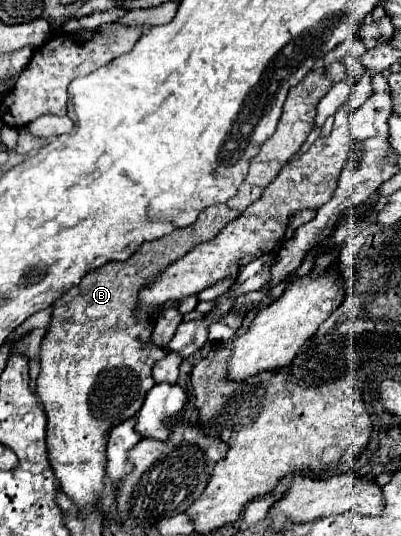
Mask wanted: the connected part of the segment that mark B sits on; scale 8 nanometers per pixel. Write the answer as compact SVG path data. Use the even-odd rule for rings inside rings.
M311 70L297 86L289 90L289 96L283 106L283 116L277 124L277 132L261 146L259 154L251 160L249 174L245 176L241 188L237 194L217 206L205 208L197 222L187 226L187 228L177 228L169 236L151 240L141 244L137 254L133 254L125 262L107 262L95 270L89 270L77 286L71 290L63 292L55 304L53 304L53 314L51 314L51 324L49 330L41 342L41 372L37 376L37 396L45 408L47 414L47 456L49 464L61 484L61 492L69 496L69 500L77 506L79 518L87 518L97 504L105 498L105 466L107 466L107 440L109 432L113 430L115 424L125 422L137 414L141 408L145 394L155 386L155 380L151 376L151 368L169 354L167 348L159 348L151 342L151 332L153 332L153 320L139 316L135 310L137 304L137 290L141 288L143 282L149 282L155 274L165 270L171 262L177 258L185 256L191 248L195 248L199 242L213 240L229 222L233 222L249 204L253 204L257 198L261 198L263 190L277 178L279 170L299 152L301 144L307 140L307 134L315 126L315 114L317 114L317 104L319 100L333 88L333 82L329 74Z

